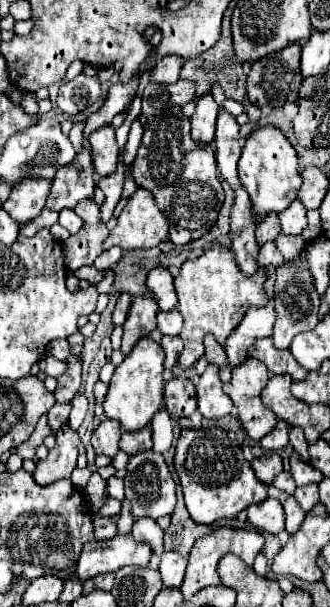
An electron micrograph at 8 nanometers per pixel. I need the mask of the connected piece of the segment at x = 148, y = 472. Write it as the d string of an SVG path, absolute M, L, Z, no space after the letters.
M143 452L135 454L127 462L127 476L123 478L125 482L125 498L131 504L131 514L133 520L137 518L161 518L161 516L171 516L177 504L175 496L175 482L171 480L171 472L163 460L161 454L157 452Z

